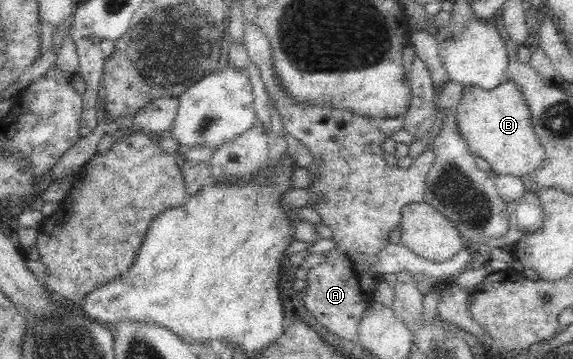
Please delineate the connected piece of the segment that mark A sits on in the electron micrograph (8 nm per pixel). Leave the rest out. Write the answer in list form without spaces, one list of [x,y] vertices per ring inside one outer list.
[[[245,22],[244,27],[243,45],[247,50],[249,61],[260,71],[260,78],[267,91],[267,97],[270,99],[270,105],[278,110],[285,132],[299,141],[311,155],[312,160],[306,166],[311,183],[307,188],[312,196],[310,208],[314,208],[320,214],[322,223],[331,230],[332,242],[336,242],[330,251],[322,253],[322,262],[309,269],[302,289],[304,292],[302,301],[316,321],[326,328],[326,331],[330,331],[340,339],[357,343],[357,329],[364,312],[372,301],[372,289],[383,280],[384,273],[375,270],[375,259],[389,244],[389,234],[398,227],[403,207],[424,202],[427,173],[435,160],[434,142],[427,145],[417,159],[412,159],[410,166],[405,170],[386,164],[382,156],[384,153],[382,143],[387,137],[390,138],[392,133],[382,132],[380,128],[376,128],[375,119],[354,114],[350,110],[332,106],[302,108],[294,104],[292,98],[280,88],[280,80],[276,78],[276,72],[272,68],[269,40],[252,22]]]

